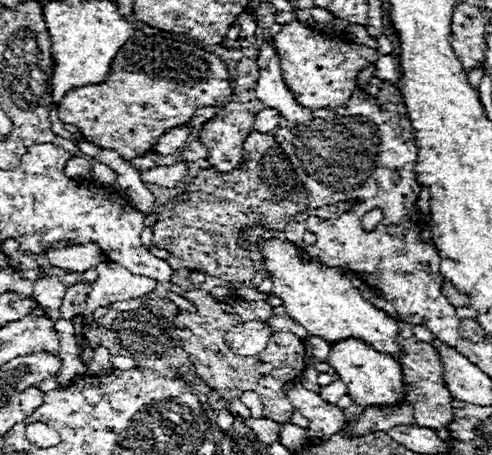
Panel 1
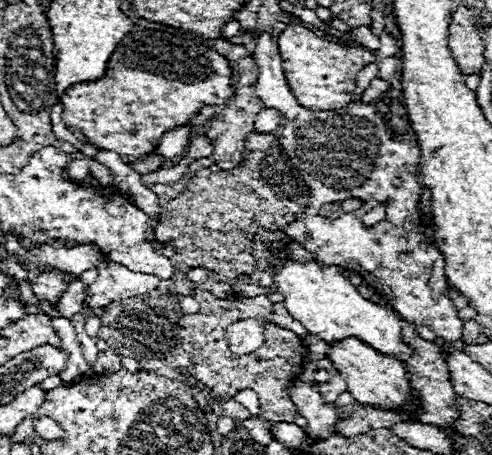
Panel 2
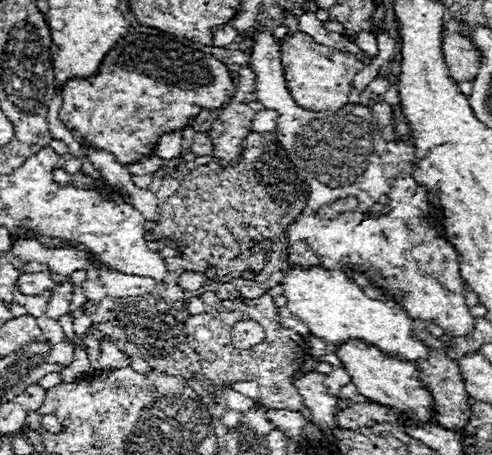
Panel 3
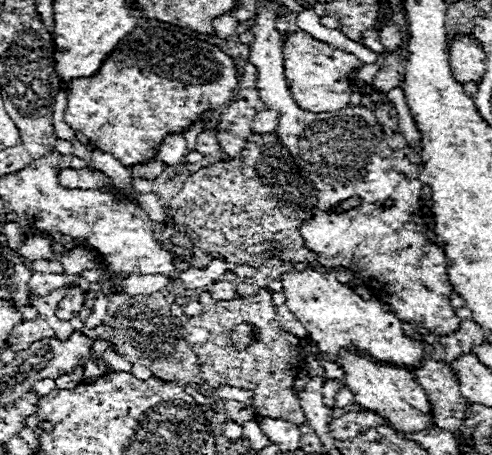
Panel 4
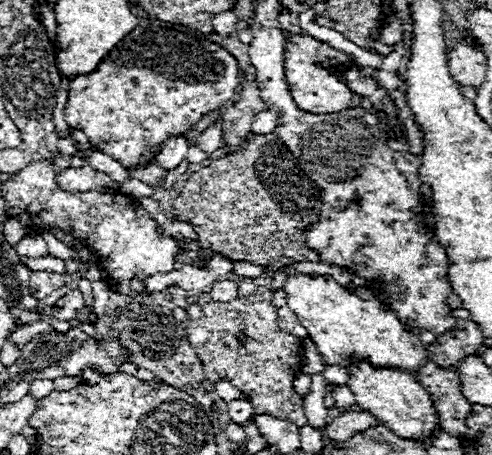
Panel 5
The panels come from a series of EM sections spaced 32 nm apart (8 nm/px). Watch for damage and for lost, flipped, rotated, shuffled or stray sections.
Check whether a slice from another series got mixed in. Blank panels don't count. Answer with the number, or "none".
none

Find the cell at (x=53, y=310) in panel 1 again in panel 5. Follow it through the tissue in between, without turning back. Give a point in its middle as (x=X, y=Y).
(x=42, y=283)

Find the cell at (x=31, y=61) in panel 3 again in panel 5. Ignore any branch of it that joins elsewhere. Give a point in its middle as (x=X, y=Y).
(x=10, y=38)

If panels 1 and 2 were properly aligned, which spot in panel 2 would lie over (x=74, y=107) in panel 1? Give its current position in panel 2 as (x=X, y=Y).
(x=75, y=107)

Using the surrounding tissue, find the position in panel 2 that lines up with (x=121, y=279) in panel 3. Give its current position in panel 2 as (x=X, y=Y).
(x=130, y=278)

